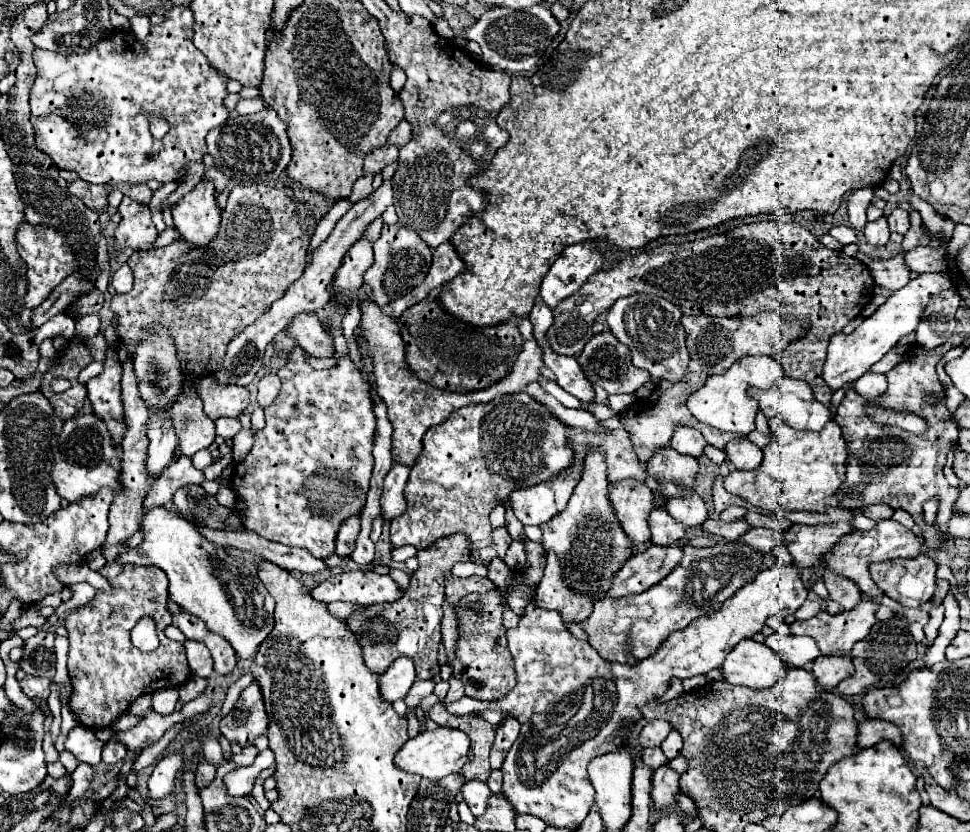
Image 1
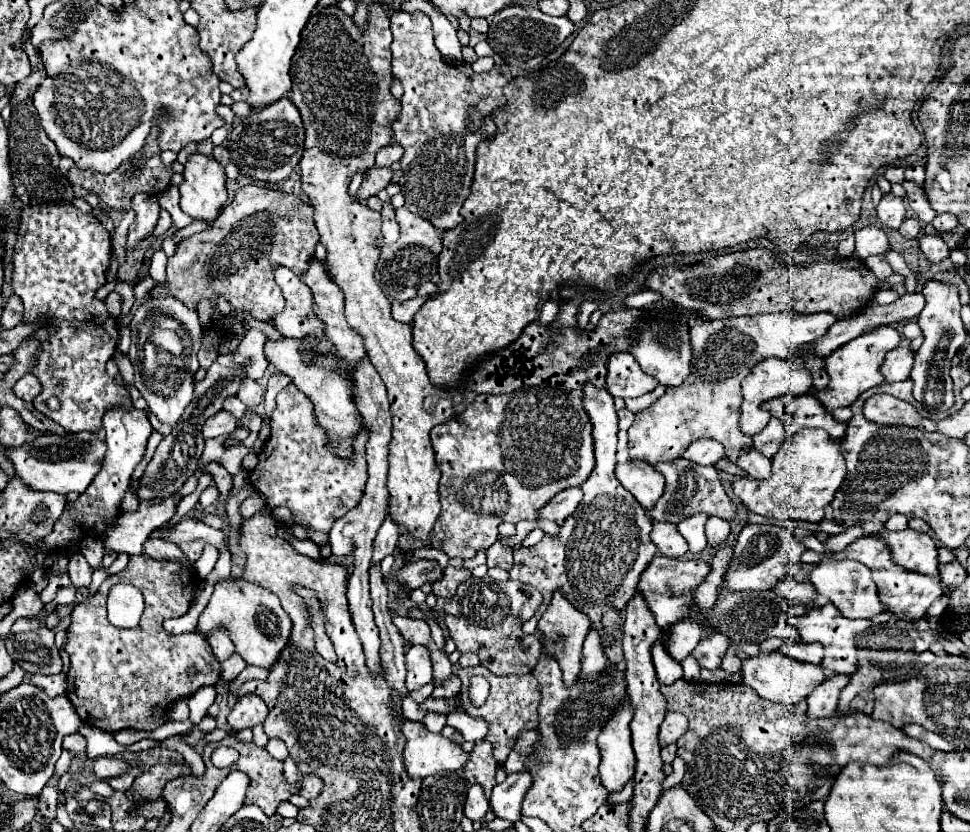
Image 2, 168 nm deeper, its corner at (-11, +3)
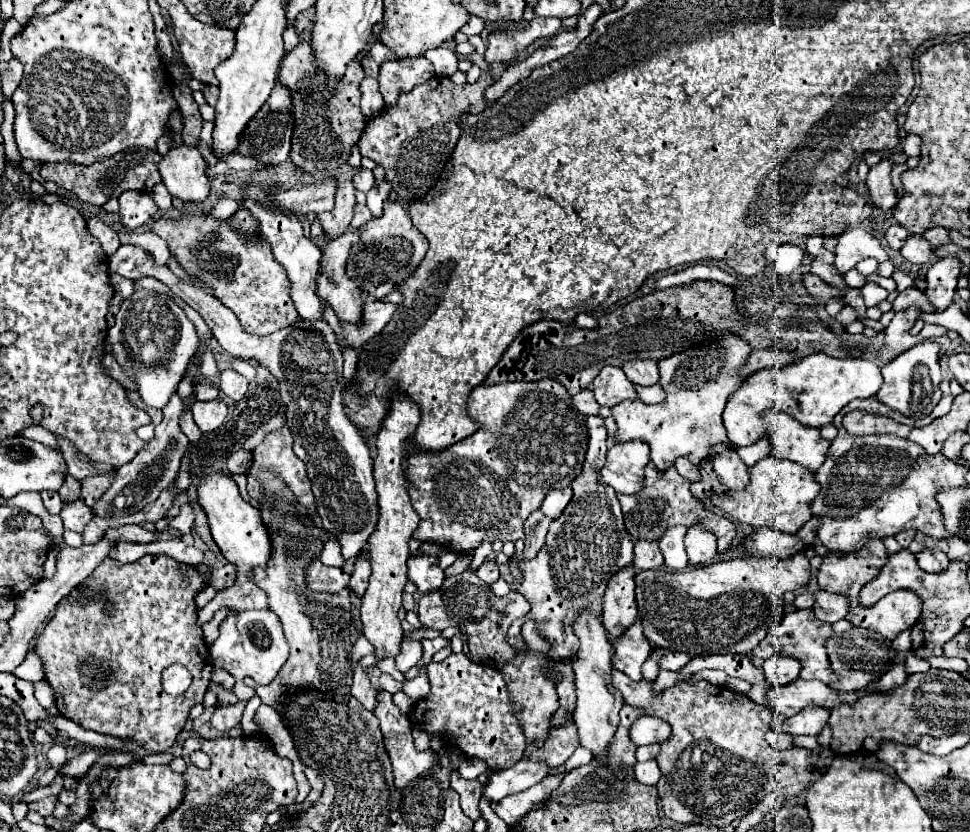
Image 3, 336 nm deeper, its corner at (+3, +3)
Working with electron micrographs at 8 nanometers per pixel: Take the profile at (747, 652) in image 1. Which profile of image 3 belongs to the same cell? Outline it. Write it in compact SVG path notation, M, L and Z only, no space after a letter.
M793 681L785 687L769 687L769 705L777 709L783 717L793 717L809 705L835 709L839 705L853 705L859 699L857 693L833 691L821 681Z

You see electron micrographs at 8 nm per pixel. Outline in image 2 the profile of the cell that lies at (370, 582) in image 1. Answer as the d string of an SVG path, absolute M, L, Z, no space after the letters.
M423 559L423 561L415 561L415 563L403 565L403 567L393 575L393 579L395 579L401 587L413 591L413 589L419 589L425 581L433 583L433 581L441 579L441 575L443 575L443 569L439 567L437 561L425 561L425 559Z

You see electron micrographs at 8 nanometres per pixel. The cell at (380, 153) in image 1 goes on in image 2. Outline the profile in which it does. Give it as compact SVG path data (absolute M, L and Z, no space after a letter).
M373 167L363 173L363 183L357 191L357 201L365 203L367 197L377 195L381 189L385 189L391 183L393 169L391 167Z

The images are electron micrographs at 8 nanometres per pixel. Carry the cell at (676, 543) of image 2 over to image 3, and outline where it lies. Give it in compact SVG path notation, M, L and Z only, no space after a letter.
M637 541L633 553L635 553L633 565L635 565L639 571L659 569L659 567L663 565L661 551L657 551L657 541Z

